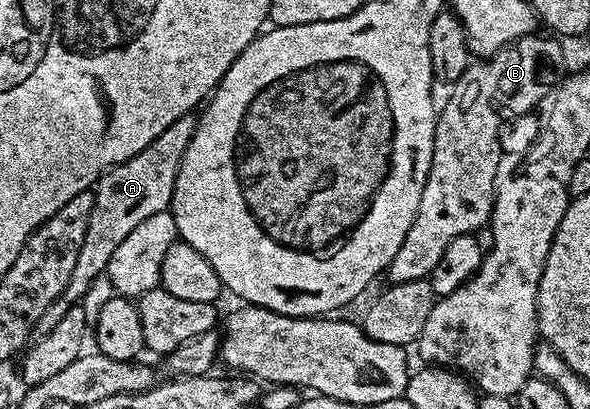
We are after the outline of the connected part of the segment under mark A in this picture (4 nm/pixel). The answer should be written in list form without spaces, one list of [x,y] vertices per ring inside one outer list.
[[[192,113],[178,117],[178,121],[174,121],[174,125],[166,125],[166,129],[162,129],[162,133],[158,133],[158,137],[154,137],[154,141],[142,149],[142,153],[134,153],[134,157],[114,165],[96,180],[92,191],[94,205],[90,209],[90,221],[86,225],[82,249],[78,249],[78,261],[74,261],[74,273],[70,273],[70,281],[63,296],[55,299],[37,321],[34,328],[37,336],[50,333],[50,329],[62,321],[67,311],[79,304],[86,289],[90,289],[90,281],[107,272],[110,257],[114,257],[114,249],[126,241],[126,236],[137,225],[142,225],[146,217],[154,217],[154,213],[169,210],[176,174],[190,137],[194,137],[197,122],[197,116]]]

